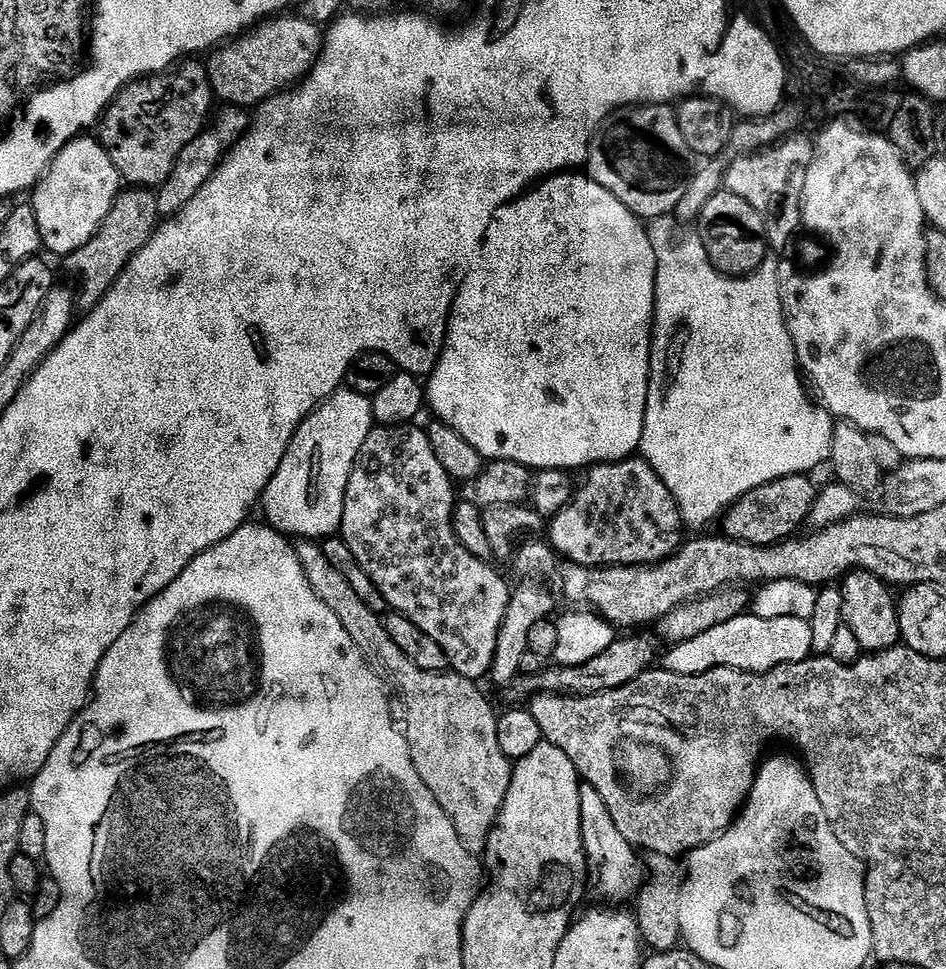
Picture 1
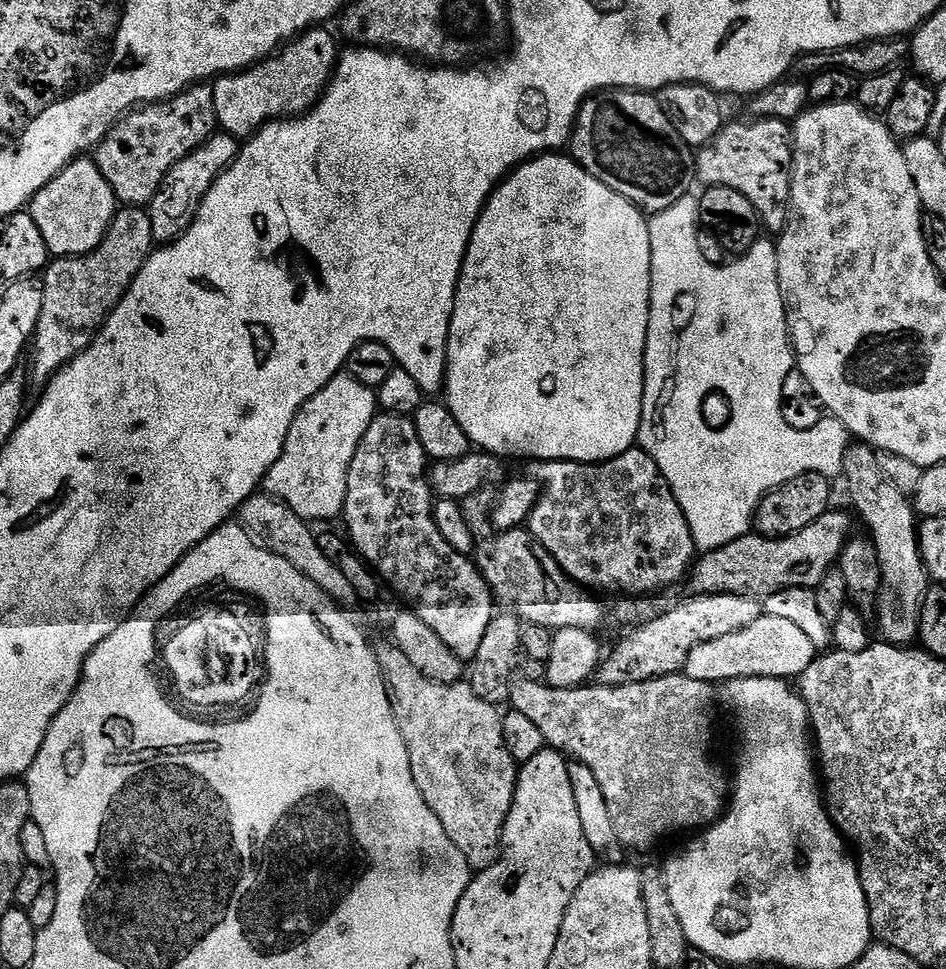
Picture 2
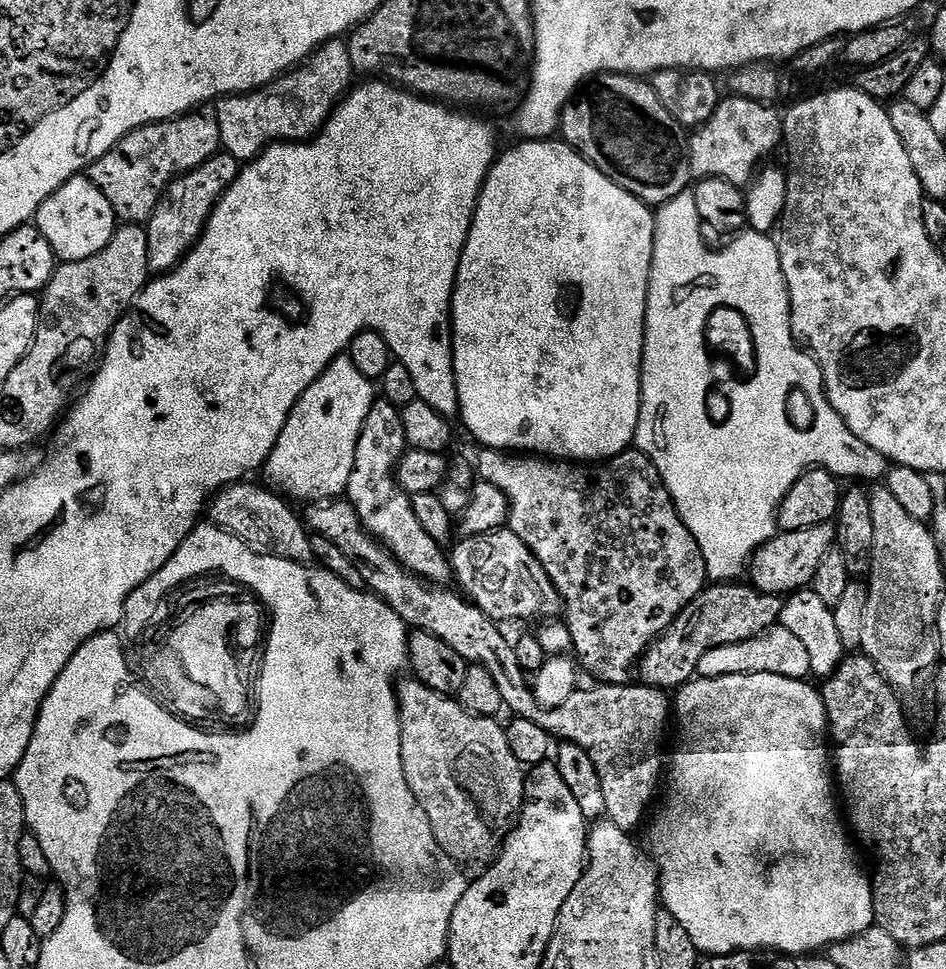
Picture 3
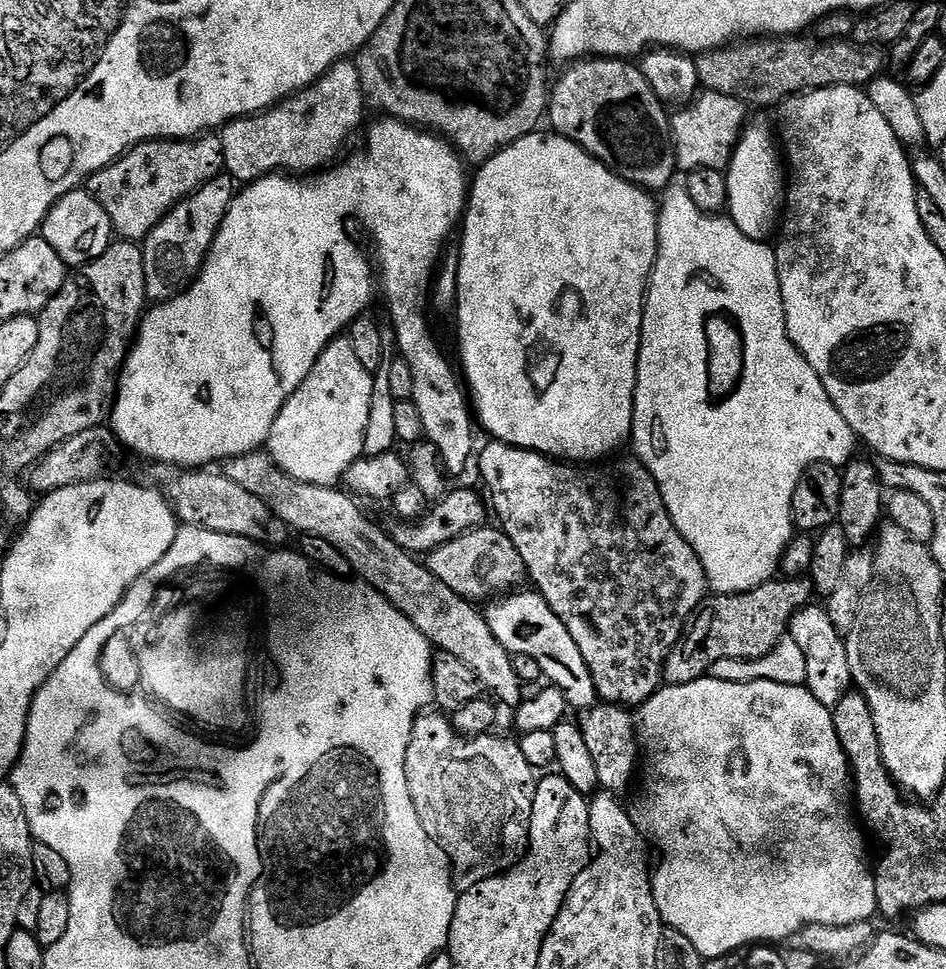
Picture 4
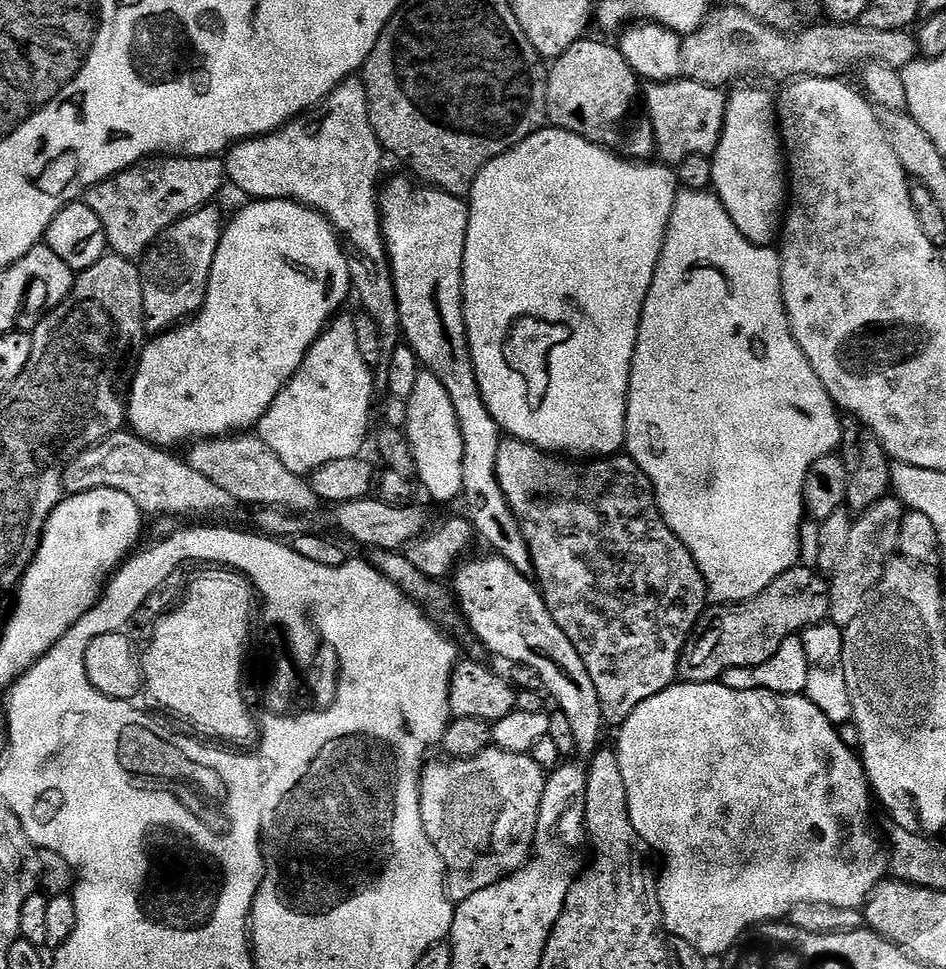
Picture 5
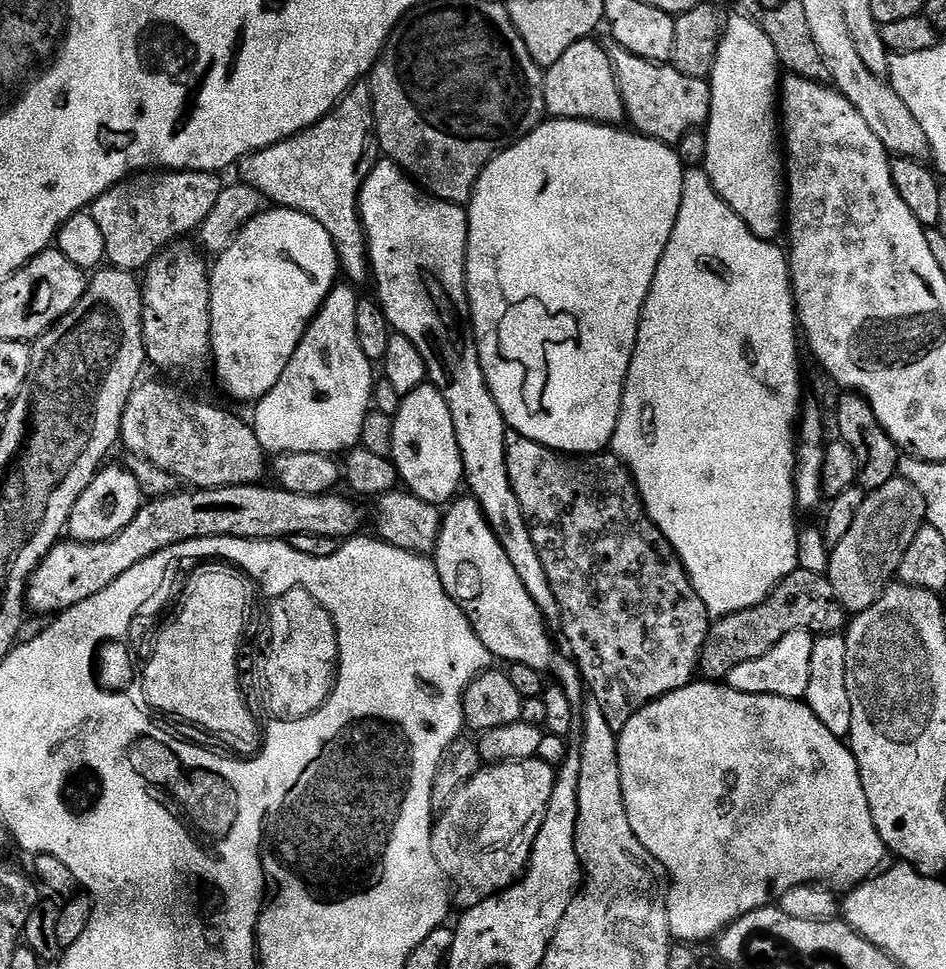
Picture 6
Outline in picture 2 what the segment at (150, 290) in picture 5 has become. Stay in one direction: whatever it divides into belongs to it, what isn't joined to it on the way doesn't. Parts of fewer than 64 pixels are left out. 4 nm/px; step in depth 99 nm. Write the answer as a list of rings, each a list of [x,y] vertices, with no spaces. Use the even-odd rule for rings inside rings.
[[[217,131],[208,137],[199,148],[182,158],[166,174],[164,184],[154,194],[152,203],[147,205],[146,211],[150,222],[154,226],[156,244],[163,246],[171,244],[192,224],[192,217],[196,209],[204,201],[204,196],[214,186],[214,182],[240,155],[241,145],[236,137],[229,132]]]

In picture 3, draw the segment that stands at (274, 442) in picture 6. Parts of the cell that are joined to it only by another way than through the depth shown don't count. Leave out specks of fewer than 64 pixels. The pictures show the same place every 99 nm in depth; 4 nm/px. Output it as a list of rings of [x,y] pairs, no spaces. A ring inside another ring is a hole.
[[[347,355],[338,357],[302,393],[294,410],[290,410],[286,426],[282,426],[282,434],[266,465],[266,473],[273,480],[271,483],[289,497],[312,500],[308,502],[327,502],[343,497],[354,470],[360,431],[377,398],[373,381],[363,376]]]

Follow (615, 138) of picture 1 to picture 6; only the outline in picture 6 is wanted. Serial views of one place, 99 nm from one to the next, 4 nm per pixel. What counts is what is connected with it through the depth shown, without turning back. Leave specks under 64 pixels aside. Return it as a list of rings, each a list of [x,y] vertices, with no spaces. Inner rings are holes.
[[[589,38],[574,42],[554,66],[544,72],[544,111],[558,120],[589,120],[591,124],[620,126],[625,123],[624,103],[607,51]]]

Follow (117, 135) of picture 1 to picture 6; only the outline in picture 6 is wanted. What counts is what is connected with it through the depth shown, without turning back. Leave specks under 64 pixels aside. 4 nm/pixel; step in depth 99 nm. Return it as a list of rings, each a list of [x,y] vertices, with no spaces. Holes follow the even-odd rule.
[[[145,170],[139,174],[129,175],[127,178],[119,180],[113,188],[107,188],[104,193],[99,196],[90,206],[90,211],[94,222],[98,222],[98,230],[102,230],[102,238],[106,242],[106,250],[104,251],[107,263],[113,268],[120,268],[124,272],[133,274],[139,273],[147,268],[148,264],[155,256],[168,247],[169,244],[177,243],[187,232],[195,233],[202,222],[206,222],[206,214],[210,214],[210,210],[214,210],[214,202],[218,202],[218,194],[222,187],[221,177],[214,172],[173,172],[171,170]]]

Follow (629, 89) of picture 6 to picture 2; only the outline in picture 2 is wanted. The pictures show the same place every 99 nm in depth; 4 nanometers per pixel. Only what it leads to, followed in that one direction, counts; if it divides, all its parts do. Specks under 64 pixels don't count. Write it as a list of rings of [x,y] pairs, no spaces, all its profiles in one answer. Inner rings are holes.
[[[749,119],[749,124],[725,123],[715,138],[694,156],[694,176],[708,188],[738,190],[754,206],[765,229],[779,234],[788,217],[792,185],[792,130],[787,120]]]

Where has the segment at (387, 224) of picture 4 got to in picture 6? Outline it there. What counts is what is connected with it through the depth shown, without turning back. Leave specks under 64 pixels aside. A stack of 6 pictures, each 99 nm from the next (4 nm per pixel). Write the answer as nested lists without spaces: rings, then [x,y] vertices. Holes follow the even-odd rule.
[[[272,206],[245,222],[244,229],[236,235],[232,245],[219,253],[215,260],[210,268],[210,356],[214,364],[216,360],[216,376],[234,399],[258,402],[278,386],[278,378],[282,378],[282,370],[286,370],[290,358],[294,358],[298,342],[302,342],[312,319],[320,313],[320,307],[332,289],[337,287],[336,247],[330,234],[326,234],[326,226],[314,222],[314,218],[289,208]],[[422,383],[401,399],[392,424],[390,459],[396,466],[399,483],[418,499],[437,506],[447,505],[461,491],[464,467],[458,450],[458,434],[454,434],[454,418],[450,418],[446,398],[442,398],[432,383]]]

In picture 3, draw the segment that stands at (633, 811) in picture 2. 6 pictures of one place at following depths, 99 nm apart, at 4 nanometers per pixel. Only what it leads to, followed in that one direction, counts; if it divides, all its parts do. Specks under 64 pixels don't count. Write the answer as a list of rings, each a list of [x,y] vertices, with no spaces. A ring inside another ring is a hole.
[[[337,498],[334,500],[327,501],[323,506],[312,506],[308,512],[306,512],[306,524],[309,529],[315,535],[321,536],[322,538],[330,538],[330,542],[334,542],[334,546],[338,546],[338,550],[342,550],[342,554],[346,554],[346,558],[350,558],[350,562],[354,562],[354,566],[358,566],[358,570],[362,570],[362,578],[364,579],[364,588],[367,591],[377,595],[385,604],[388,604],[394,610],[394,614],[398,614],[404,620],[404,623],[408,625],[409,629],[418,632],[429,632],[434,634],[438,638],[442,638],[442,642],[446,642],[446,646],[451,646],[453,650],[458,650],[458,654],[462,654],[462,658],[468,661],[469,665],[481,664],[486,670],[490,670],[490,678],[497,683],[498,690],[501,691],[501,698],[503,700],[503,707],[509,712],[512,711],[513,717],[529,720],[530,722],[538,722],[538,726],[542,726],[542,730],[546,730],[554,737],[557,741],[565,744],[573,744],[574,746],[582,746],[582,750],[586,750],[586,754],[590,754],[590,762],[594,762],[594,770],[598,770],[598,778],[602,781],[602,795],[606,797],[606,816],[607,819],[614,821],[622,830],[632,832],[636,830],[636,827],[640,823],[645,823],[646,817],[649,815],[648,807],[652,804],[652,799],[656,796],[656,787],[661,787],[662,784],[662,773],[666,768],[666,760],[660,757],[660,743],[664,740],[664,731],[670,728],[670,696],[667,691],[658,688],[649,688],[639,682],[629,682],[626,684],[600,684],[599,686],[592,686],[596,688],[588,688],[585,690],[578,690],[574,694],[570,694],[570,698],[566,698],[566,702],[562,702],[562,706],[557,708],[544,708],[534,698],[532,689],[529,681],[526,679],[526,674],[518,666],[518,654],[516,653],[513,641],[507,640],[506,637],[500,633],[501,625],[497,621],[490,619],[481,608],[476,607],[475,604],[464,599],[461,595],[458,595],[455,591],[447,592],[449,589],[444,586],[433,586],[425,582],[421,577],[416,576],[413,572],[407,572],[401,564],[391,556],[388,551],[365,528],[362,526],[362,522],[358,518],[358,514],[354,510],[354,506],[347,498]]]

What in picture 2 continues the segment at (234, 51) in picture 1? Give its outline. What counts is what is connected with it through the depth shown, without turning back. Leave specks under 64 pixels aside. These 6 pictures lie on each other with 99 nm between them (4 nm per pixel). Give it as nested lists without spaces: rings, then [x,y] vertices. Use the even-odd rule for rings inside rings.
[[[328,26],[310,28],[252,67],[215,77],[211,90],[219,131],[229,132],[243,142],[270,120],[302,116],[310,111],[324,95],[342,51],[341,45],[336,45],[337,33],[333,29],[332,32]]]

